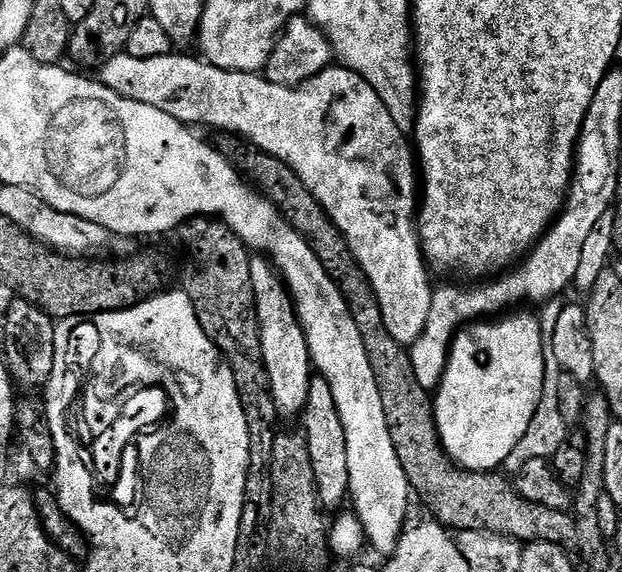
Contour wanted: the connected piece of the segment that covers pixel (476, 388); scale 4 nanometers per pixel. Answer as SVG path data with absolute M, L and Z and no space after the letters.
M528 310L506 314L496 321L477 321L466 325L449 344L449 360L441 383L432 396L433 416L442 449L464 471L496 472L505 464L507 457L511 457L511 449L523 441L527 425L531 425L531 417L535 417L535 409L539 409L545 388L547 339L544 334L541 336L540 321L525 311Z

